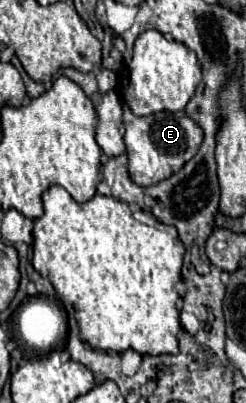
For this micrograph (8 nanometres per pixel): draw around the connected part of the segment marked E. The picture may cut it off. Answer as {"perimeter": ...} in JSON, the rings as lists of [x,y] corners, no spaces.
{"perimeter":[[[122,103],[124,109],[124,143],[126,143],[126,153],[128,153],[128,171],[134,183],[138,185],[154,185],[172,173],[180,171],[180,167],[190,161],[200,143],[202,143],[202,129],[184,113],[152,113],[146,117],[136,117],[126,103]]]}

